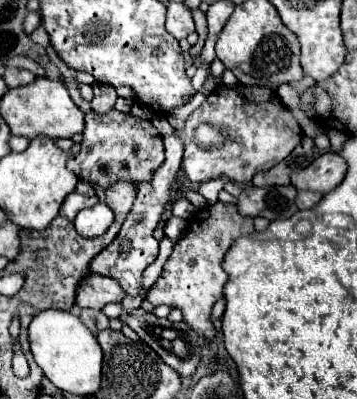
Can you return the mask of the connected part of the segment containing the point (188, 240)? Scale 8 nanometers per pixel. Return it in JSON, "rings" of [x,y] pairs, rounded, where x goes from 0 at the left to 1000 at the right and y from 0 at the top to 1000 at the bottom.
{"rings":[[[602,506],[597,516],[557,526],[529,556],[529,576],[518,581],[518,591],[496,602],[485,637],[457,667],[451,692],[412,732],[412,752],[429,767],[468,762],[479,772],[501,772],[513,782],[513,807],[529,812],[535,827],[546,827],[557,842],[597,857],[602,817],[591,807],[591,772],[625,742],[625,717],[636,707],[619,652],[669,591],[697,591],[709,581],[709,546],[675,541],[664,531],[664,511]]]}

